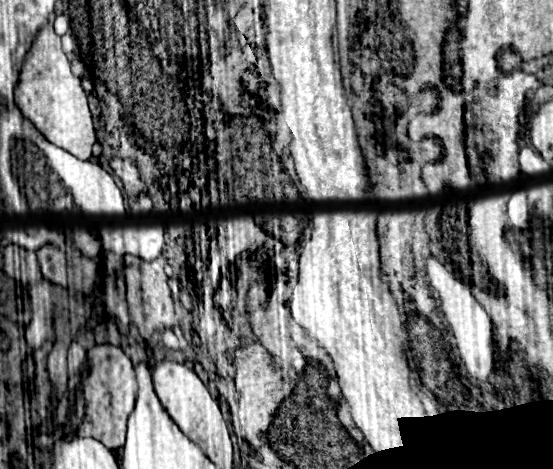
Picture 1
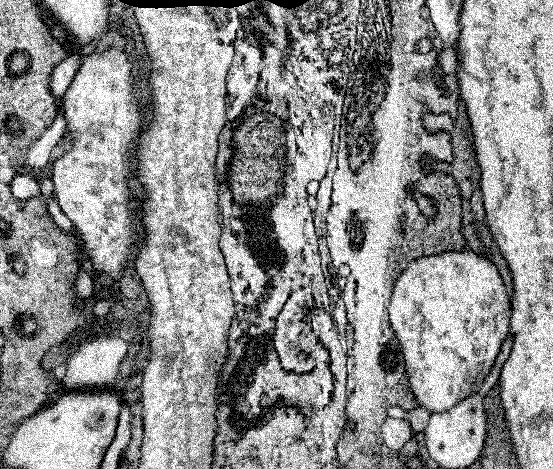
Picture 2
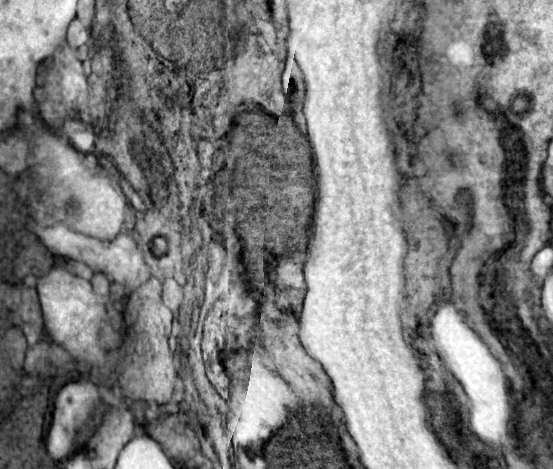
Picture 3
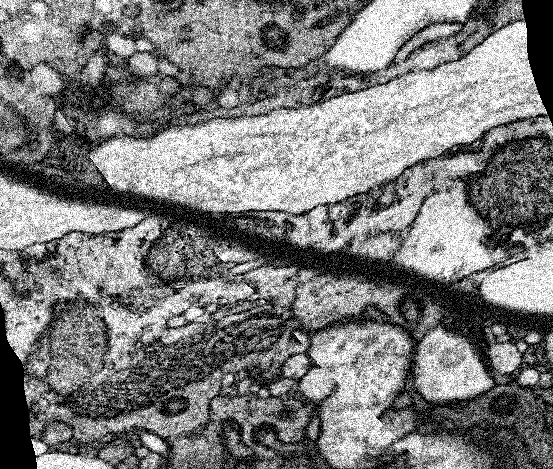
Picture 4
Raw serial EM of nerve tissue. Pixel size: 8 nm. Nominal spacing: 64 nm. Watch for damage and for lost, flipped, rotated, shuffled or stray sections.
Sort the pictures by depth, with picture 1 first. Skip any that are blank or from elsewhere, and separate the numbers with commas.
1, 3, 4, 2

